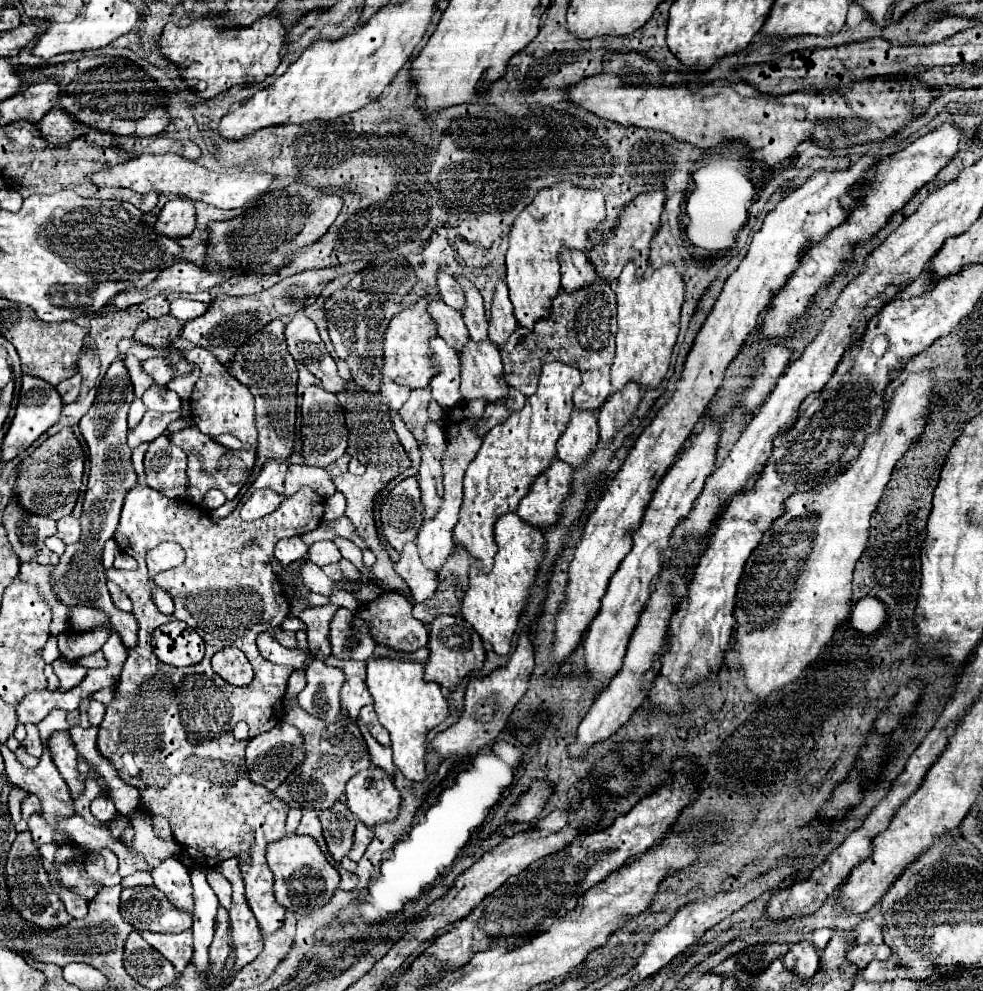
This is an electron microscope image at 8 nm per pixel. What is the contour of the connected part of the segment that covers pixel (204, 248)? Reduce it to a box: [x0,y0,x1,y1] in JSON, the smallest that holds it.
[176,233,210,263]

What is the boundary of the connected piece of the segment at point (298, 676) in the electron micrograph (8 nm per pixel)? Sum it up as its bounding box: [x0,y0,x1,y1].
[274,669,396,809]

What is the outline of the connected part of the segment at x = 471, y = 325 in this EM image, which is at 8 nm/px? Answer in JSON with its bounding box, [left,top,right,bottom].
[456,277,488,341]

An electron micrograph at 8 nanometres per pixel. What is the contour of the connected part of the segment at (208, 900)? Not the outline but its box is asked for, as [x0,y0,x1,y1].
[190,867,218,971]

